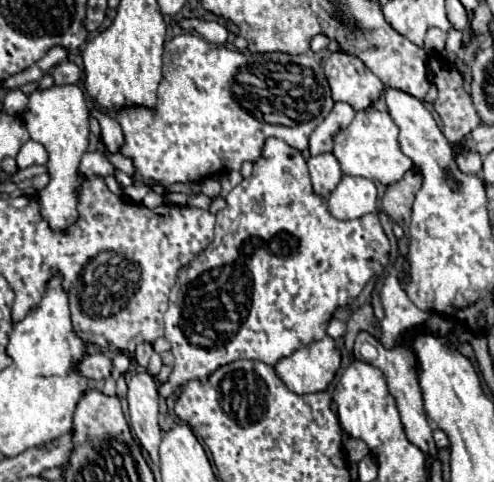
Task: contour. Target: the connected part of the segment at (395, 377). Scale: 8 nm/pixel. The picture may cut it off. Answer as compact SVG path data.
M361 331L361 333L357 335L357 339L355 339L355 357L357 357L357 359L361 357L361 355L359 355L359 347L361 347L365 341L371 343L371 345L375 345L377 351L379 351L379 357L373 359L371 363L373 363L377 369L381 369L383 375L385 375L385 379L387 379L389 393L395 397L397 409L399 409L399 413L401 413L401 421L403 421L403 425L405 425L407 439L409 439L411 443L415 443L423 453L427 453L427 455L437 455L437 447L435 447L435 443L433 443L433 435L431 435L431 427L429 427L429 421L427 421L427 413L425 413L425 409L423 409L423 397L421 397L421 391L419 391L419 379L417 379L417 371L415 371L417 359L415 359L415 355L413 355L413 351L407 349L407 347L385 349L373 335Z

